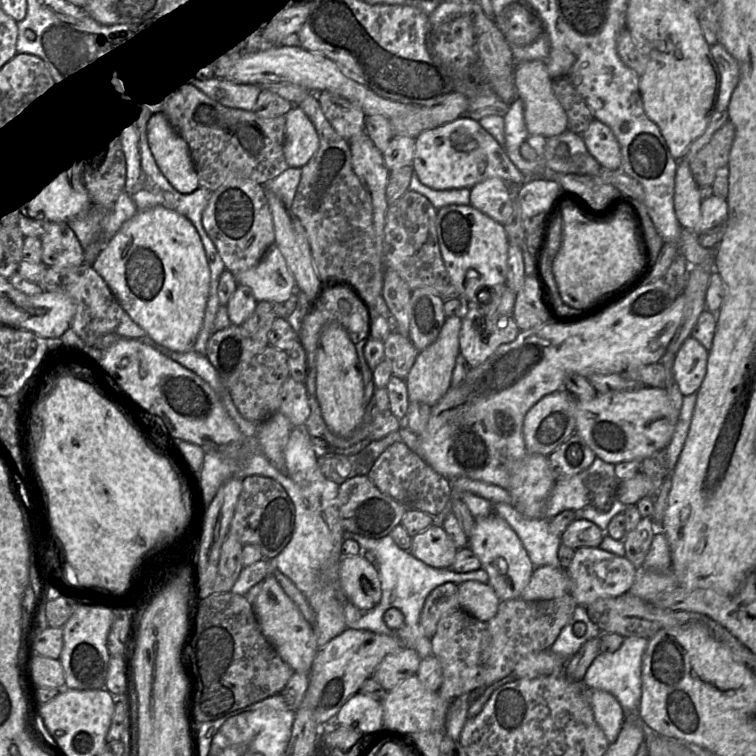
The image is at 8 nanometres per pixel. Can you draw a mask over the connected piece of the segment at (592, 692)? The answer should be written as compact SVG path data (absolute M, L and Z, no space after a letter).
M588 688L587 698L596 723L603 730L608 742L614 743L625 720L621 704L612 694L596 688Z

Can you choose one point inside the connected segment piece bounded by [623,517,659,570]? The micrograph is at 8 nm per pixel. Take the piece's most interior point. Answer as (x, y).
(637, 543)

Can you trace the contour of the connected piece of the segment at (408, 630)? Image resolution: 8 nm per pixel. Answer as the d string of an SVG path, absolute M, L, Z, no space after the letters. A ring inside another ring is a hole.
M345 532L345 538L356 541L361 547L361 554L374 561L382 588L379 603L372 610L365 611L363 616L351 625L351 628L395 637L405 647L416 651L421 659L432 655L431 642L423 634L419 625L421 611L427 596L436 587L447 582L457 585L468 581L477 581L483 584L489 582L489 576L483 568L467 573L457 573L451 568L428 566L414 557L410 551L399 548L390 534L382 538L367 538L355 533ZM390 608L397 608L404 615L404 623L397 630L390 629L384 622L384 614Z

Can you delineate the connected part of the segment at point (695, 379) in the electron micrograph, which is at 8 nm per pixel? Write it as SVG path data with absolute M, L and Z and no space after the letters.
M688 337L676 354L673 364L675 382L683 396L697 393L707 371L708 351L693 338Z

